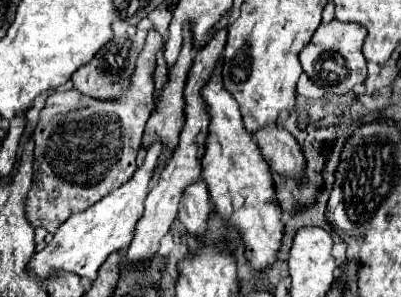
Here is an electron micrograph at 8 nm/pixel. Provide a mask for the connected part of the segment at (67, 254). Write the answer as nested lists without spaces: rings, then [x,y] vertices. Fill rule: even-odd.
[[[156,139],[148,147],[142,165],[122,187],[118,187],[112,193],[108,193],[106,197],[102,197],[98,203],[88,207],[86,211],[68,217],[58,227],[52,241],[42,251],[34,253],[34,259],[30,261],[30,269],[34,271],[34,275],[38,275],[40,279],[48,279],[48,277],[56,275],[58,271],[68,271],[68,273],[76,273],[80,277],[96,279],[98,269],[108,259],[108,255],[128,247],[132,241],[136,223],[140,221],[142,211],[144,211],[144,199],[152,187],[150,179],[154,175],[154,169],[158,167],[162,147],[164,147],[162,141]]]

